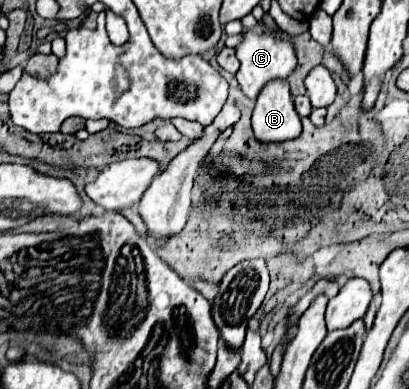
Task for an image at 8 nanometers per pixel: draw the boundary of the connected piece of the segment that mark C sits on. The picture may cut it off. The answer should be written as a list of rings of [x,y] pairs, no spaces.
[[[245,31],[245,39],[237,45],[237,59],[241,61],[241,67],[237,71],[237,81],[243,89],[243,93],[255,101],[259,91],[273,79],[287,79],[295,67],[297,67],[297,57],[293,51],[293,45],[289,41],[277,41],[267,33],[255,35],[253,31]]]

